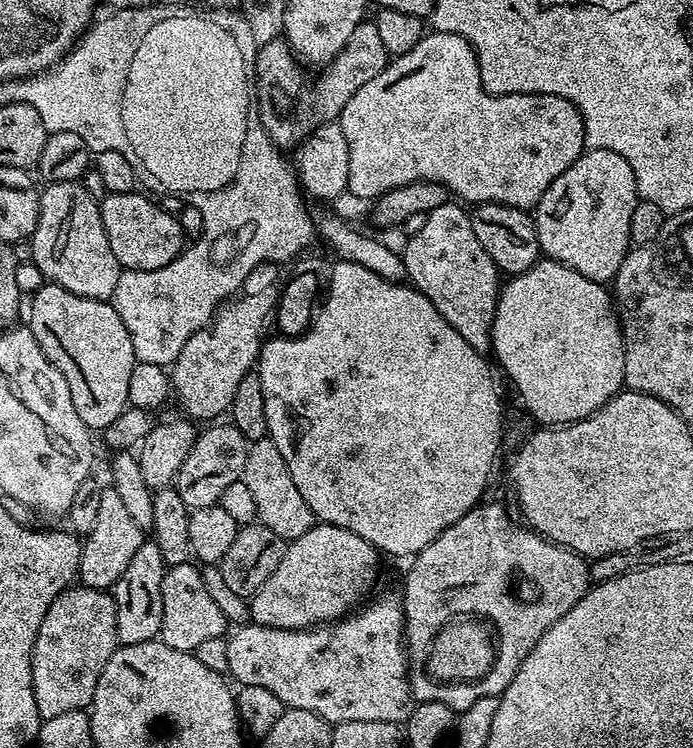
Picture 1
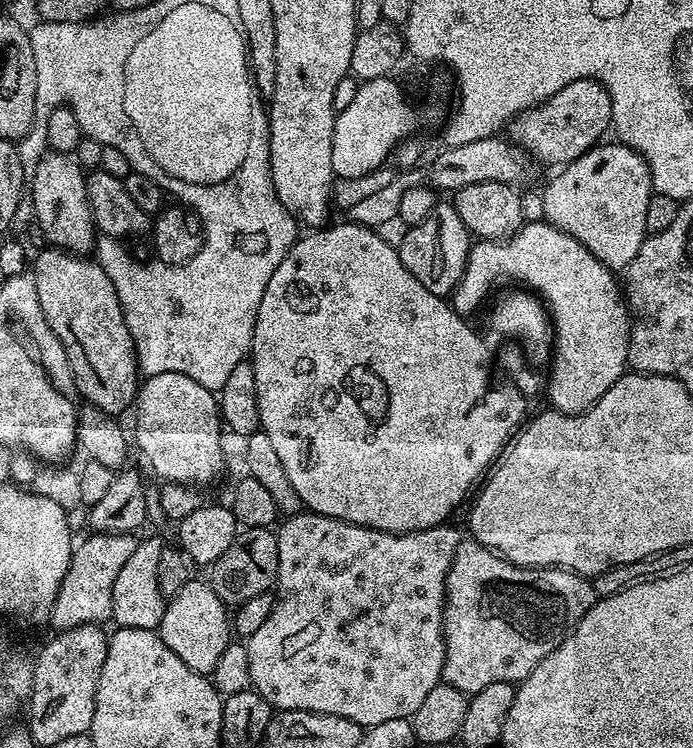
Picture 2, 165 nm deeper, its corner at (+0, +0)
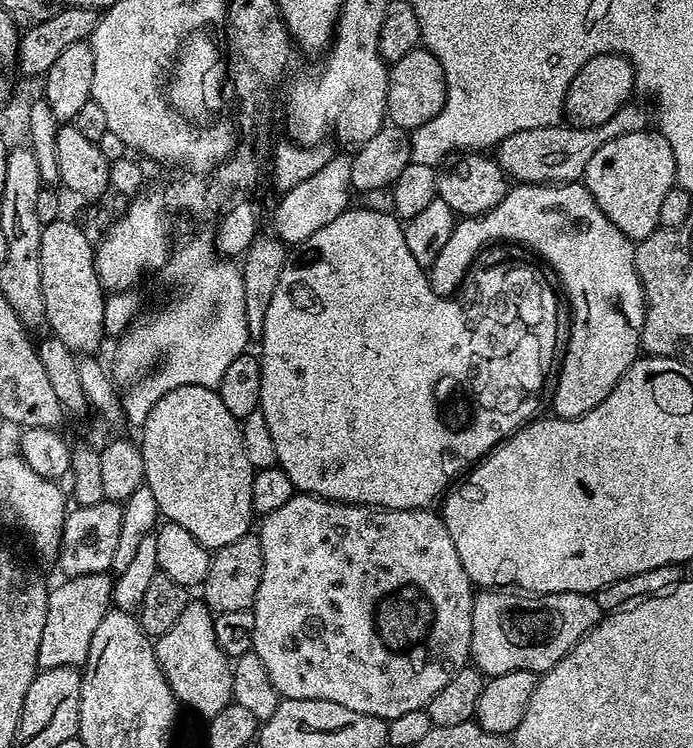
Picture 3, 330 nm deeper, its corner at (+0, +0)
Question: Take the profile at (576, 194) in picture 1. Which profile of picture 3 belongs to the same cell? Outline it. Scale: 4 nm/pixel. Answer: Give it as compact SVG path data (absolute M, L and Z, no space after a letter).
M647 130L632 134L622 134L604 146L590 159L590 166L586 166L582 181L585 188L590 190L594 202L598 204L598 210L606 214L622 234L626 234L633 242L645 240L650 234L654 234L660 227L658 210L666 199L666 194L676 184L676 167L674 166L674 150L670 150L670 142L660 135L659 131Z

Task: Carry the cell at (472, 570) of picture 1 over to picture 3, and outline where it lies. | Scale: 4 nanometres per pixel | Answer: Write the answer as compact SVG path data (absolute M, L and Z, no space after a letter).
M516 590L477 591L472 597L472 625L470 626L470 650L468 651L471 667L478 669L479 672L483 672L485 677L497 676L498 674L510 674L510 670L530 670L537 674L546 673L551 670L600 619L602 619L602 613L595 595L586 592L559 592L558 594L546 594L545 596L541 596L536 594L521 594Z

